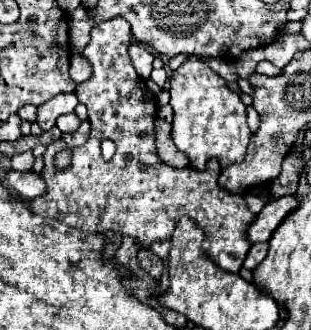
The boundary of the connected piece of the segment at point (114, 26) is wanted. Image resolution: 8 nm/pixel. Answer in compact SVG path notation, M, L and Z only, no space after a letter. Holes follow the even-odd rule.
M124 17L94 25L92 39L82 53L92 63L94 73L76 87L78 101L88 109L88 121L92 125L90 139L82 147L72 149L70 167L64 171L54 165L54 157L58 151L66 149L66 143L56 141L48 145L42 173L48 191L32 199L30 209L42 217L72 223L72 227L94 225L82 223L84 215L94 215L98 217L96 225L106 225L106 229L130 235L144 247L150 247L156 239L172 237L180 215L188 215L204 229L204 249L216 265L224 271L238 273L250 247L248 239L244 239L244 231L248 223L256 219L256 213L248 209L244 195L232 195L218 185L220 167L218 171L196 171L192 167L174 169L166 167L156 155L154 119L158 101L130 63L130 35L130 23ZM104 139L116 143L116 153L110 161L104 161L100 155L100 143Z

